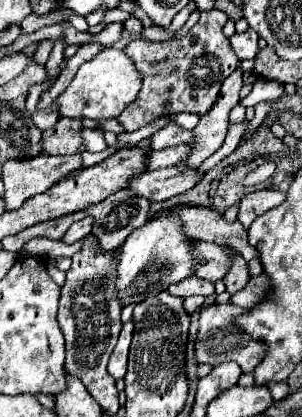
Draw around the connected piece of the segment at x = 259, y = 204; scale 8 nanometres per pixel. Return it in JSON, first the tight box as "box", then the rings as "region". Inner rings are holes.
{"box":[238,190,286,228],"region":[[[260,190],[260,192],[252,192],[248,196],[244,196],[240,200],[240,212],[238,212],[238,220],[242,222],[244,228],[250,228],[250,224],[262,216],[264,212],[280,206],[286,200],[286,194],[280,190]]]}

